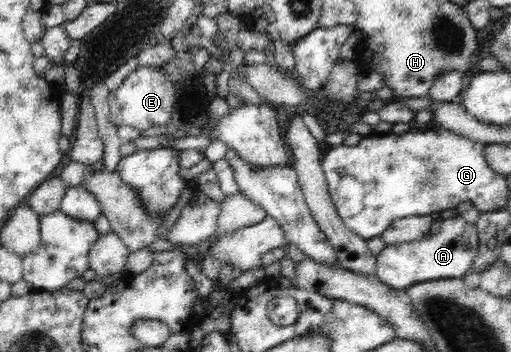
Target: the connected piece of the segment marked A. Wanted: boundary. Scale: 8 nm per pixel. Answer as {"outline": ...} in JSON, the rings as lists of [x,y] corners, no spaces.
{"outline":[[[461,216],[444,219],[441,229],[436,235],[426,235],[417,241],[390,245],[376,254],[376,275],[381,282],[392,289],[405,291],[408,287],[430,281],[453,278],[463,279],[464,275],[472,271],[480,240],[476,225],[466,223]]]}

